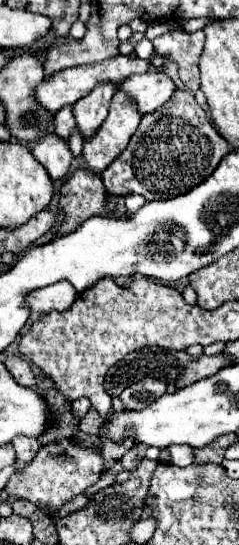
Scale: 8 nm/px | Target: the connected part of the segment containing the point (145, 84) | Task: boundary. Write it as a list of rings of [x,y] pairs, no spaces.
[[[152,71],[152,73],[128,77],[120,85],[120,89],[126,91],[138,103],[140,113],[152,113],[160,105],[168,103],[168,99],[172,99],[176,85],[166,73]]]

